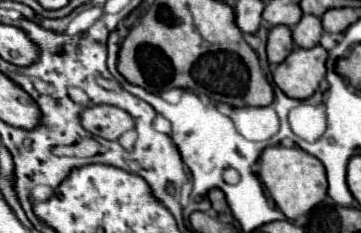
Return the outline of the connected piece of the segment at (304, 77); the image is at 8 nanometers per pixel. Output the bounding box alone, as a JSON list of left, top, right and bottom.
[273,45,329,99]

